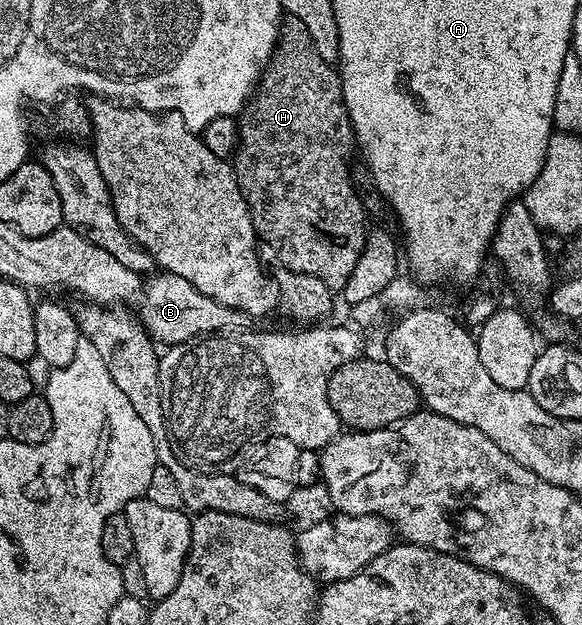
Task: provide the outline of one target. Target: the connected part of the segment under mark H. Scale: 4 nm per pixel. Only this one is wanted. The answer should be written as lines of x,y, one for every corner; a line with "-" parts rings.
285,16
281,20
272,57
268,61
268,66
264,68
263,73
260,75
260,84
256,86
256,92
252,94
248,104
245,105
243,113
239,114
238,124
239,141
234,152
234,172
238,187
248,204
248,210
256,228
257,238
263,244
265,241
276,252
276,257
280,260
279,264
283,268
298,271
302,275
314,275
314,279
322,279
322,283
326,283
334,291
343,290
344,285
348,282
350,271
354,271
354,263
358,263
358,255
362,255
362,247
366,243
370,232
369,218
366,216
360,202
360,196
354,189
350,177
350,162
354,157
352,149
354,153
356,132
352,130
350,115
346,111
339,72
334,68
333,62
322,59
322,55
318,55
318,51
314,51
314,39
310,39
306,26
298,19

